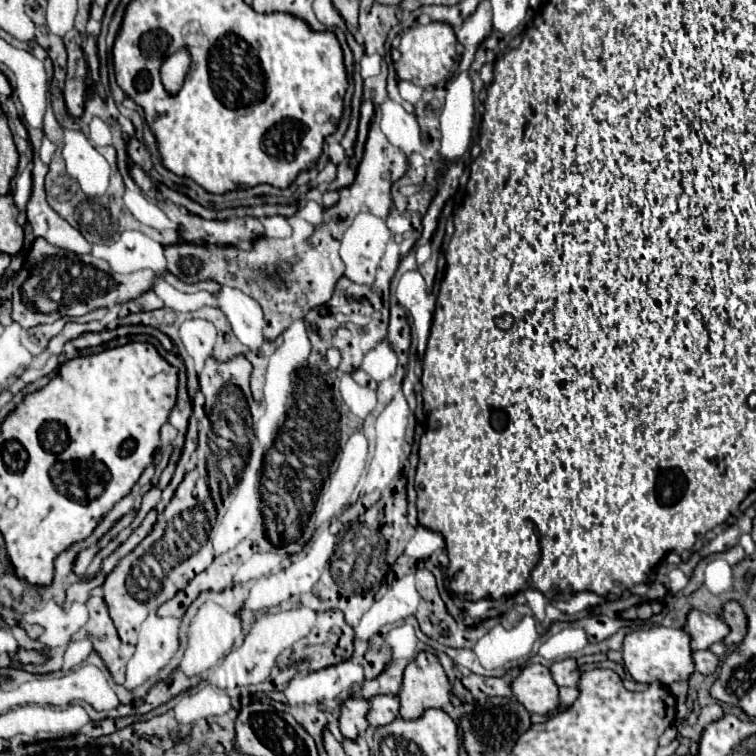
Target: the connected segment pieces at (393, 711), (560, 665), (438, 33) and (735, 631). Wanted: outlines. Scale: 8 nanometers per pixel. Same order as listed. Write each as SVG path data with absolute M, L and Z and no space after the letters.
M378 694L376 698L370 698L370 708L368 708L368 724L370 726L384 726L392 722L398 716L398 698L390 694Z
M572 658L554 662L550 666L550 674L552 674L552 678L554 678L554 682L558 686L576 686L578 684L578 678L580 678L576 660L572 660Z
M421 14L417 19L419 24L402 32L400 48L398 48L402 56L396 62L398 78L408 80L422 88L446 82L450 70L456 64L456 34L454 34L452 26L448 26L446 22L431 21L427 16L425 17L424 14Z
M730 600L730 602L724 604L720 616L722 616L724 624L730 628L728 636L722 640L722 644L726 644L726 648L730 652L742 642L742 638L746 634L746 614L744 614L744 610L742 610L742 606L738 602Z

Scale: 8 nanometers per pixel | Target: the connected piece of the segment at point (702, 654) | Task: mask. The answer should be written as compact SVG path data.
M696 650L696 652L692 652L692 660L694 660L696 672L700 672L704 676L714 674L714 670L718 666L718 656L714 656L710 650Z

